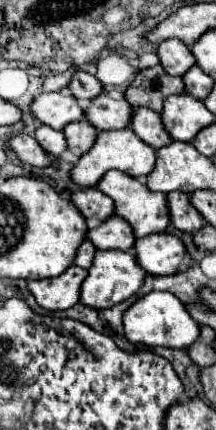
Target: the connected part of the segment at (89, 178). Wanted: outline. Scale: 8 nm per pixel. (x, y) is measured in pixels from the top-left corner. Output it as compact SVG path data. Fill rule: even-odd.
M122 128L116 132L98 132L94 146L86 154L82 154L78 164L70 170L70 178L72 178L72 182L76 182L82 188L92 188L98 184L98 180L102 178L102 174L106 170L114 168L132 178L140 178L140 176L150 174L150 170L154 168L154 162L156 162L154 148L150 148L150 146L146 146L146 142L138 140L136 134L132 134L132 130Z

